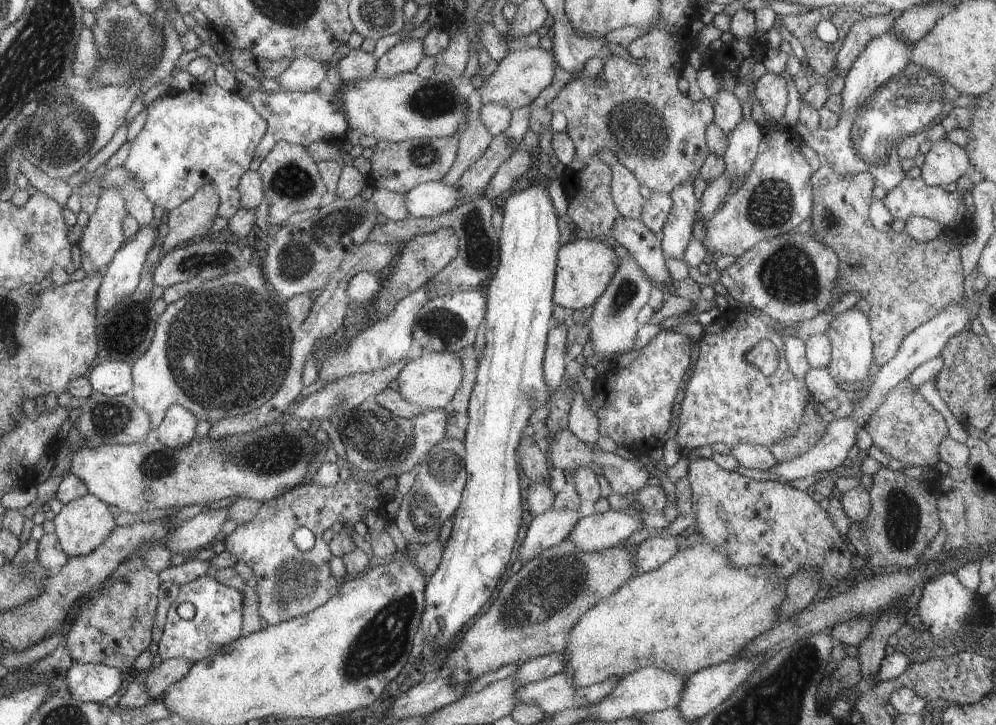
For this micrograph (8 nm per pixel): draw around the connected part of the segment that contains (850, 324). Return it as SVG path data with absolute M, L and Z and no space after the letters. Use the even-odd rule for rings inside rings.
M853 308L842 313L830 323L825 335L831 340L831 359L827 369L834 382L840 387L842 382L857 383L873 377L876 372L875 341L872 338L872 323L868 314Z

